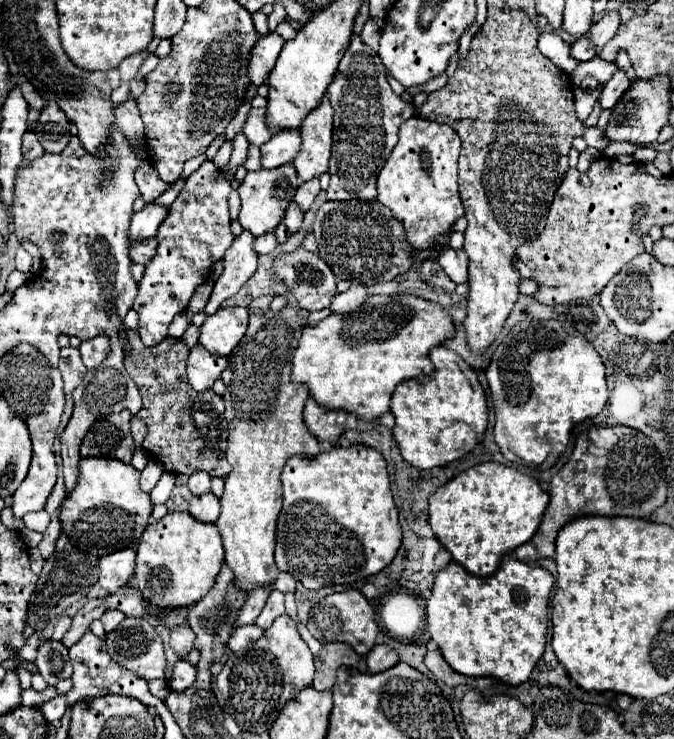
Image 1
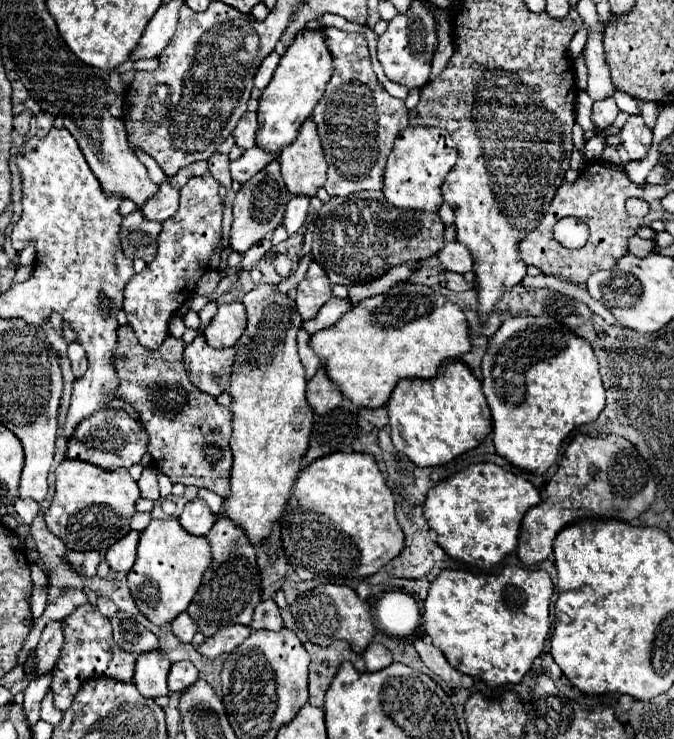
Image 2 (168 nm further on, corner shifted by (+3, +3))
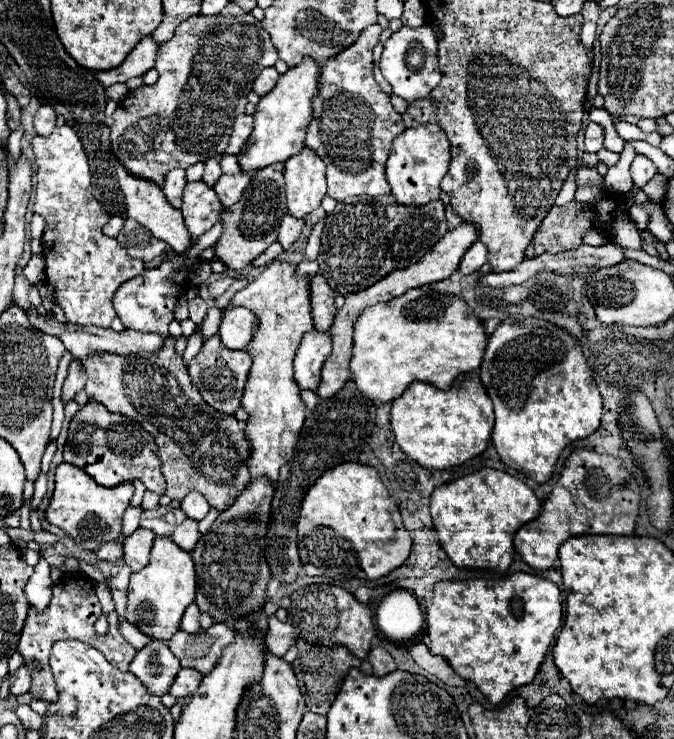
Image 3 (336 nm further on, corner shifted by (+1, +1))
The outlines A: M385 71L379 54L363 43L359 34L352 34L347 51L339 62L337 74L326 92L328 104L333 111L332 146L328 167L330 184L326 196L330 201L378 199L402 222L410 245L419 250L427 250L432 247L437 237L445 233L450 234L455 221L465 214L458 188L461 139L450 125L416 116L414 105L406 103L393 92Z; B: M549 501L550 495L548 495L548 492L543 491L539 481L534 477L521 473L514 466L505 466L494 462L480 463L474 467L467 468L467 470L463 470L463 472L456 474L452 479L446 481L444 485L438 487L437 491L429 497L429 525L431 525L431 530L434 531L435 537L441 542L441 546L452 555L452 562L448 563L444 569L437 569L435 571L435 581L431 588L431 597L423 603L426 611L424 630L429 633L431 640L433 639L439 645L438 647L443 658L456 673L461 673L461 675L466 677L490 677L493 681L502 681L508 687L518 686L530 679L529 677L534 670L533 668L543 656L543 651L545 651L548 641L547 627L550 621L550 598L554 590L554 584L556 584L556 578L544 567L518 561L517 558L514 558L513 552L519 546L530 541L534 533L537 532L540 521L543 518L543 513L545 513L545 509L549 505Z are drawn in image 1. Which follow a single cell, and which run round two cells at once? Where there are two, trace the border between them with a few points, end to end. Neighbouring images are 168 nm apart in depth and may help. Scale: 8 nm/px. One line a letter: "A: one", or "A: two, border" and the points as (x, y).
A: two, border (415, 116), (413, 115), (407, 119), (398, 129), (398, 140), (378, 172), (376, 198)
B: two, border (512, 555), (506, 555), (496, 570), (486, 576), (477, 576), (458, 562), (452, 562)

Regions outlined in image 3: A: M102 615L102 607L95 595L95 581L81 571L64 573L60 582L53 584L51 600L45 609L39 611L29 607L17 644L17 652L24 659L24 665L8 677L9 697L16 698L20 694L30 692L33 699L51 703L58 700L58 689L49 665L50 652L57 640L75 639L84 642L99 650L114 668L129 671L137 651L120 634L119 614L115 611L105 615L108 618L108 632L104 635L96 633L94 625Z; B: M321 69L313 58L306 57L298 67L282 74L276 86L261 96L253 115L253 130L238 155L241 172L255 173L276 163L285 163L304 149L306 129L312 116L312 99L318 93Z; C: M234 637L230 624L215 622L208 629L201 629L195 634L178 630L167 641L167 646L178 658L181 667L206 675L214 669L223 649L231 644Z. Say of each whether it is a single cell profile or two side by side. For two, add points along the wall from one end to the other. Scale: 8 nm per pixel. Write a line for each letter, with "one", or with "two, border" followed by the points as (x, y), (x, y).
A: two, border (24, 665), (28, 668), (30, 675), (29, 691)
B: one
C: one

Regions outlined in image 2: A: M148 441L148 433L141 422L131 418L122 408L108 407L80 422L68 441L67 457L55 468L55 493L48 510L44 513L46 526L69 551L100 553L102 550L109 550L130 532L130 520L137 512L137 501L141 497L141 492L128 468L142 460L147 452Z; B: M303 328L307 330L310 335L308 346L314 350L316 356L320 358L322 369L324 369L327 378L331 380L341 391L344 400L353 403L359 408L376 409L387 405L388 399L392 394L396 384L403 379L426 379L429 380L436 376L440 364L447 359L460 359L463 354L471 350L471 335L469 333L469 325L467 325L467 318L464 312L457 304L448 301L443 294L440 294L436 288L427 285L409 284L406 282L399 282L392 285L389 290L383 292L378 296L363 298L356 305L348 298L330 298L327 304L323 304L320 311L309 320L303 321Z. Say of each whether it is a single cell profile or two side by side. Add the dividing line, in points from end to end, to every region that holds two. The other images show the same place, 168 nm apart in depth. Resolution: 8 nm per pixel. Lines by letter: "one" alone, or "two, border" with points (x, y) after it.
A: two, border (66, 457), (89, 461), (103, 469), (121, 467), (127, 469)
B: two, border (354, 307), (328, 327), (319, 329), (310, 335)

